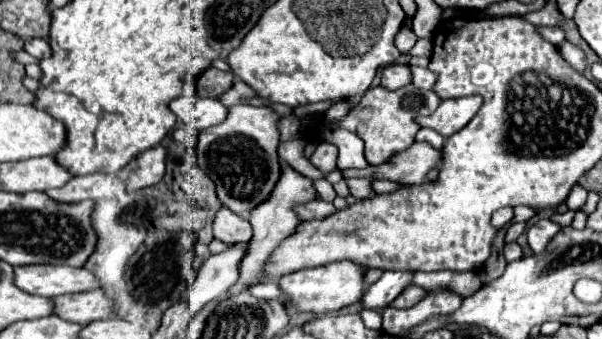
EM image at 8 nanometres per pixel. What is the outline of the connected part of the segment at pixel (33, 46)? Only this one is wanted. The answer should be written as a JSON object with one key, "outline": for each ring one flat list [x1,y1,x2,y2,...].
{"outline":[[41,37,25,41,25,45,23,45,23,51,27,51,29,55,33,55,35,59,43,59,43,57,49,57,49,55,51,55,49,43,47,43,45,39,41,39]]}

